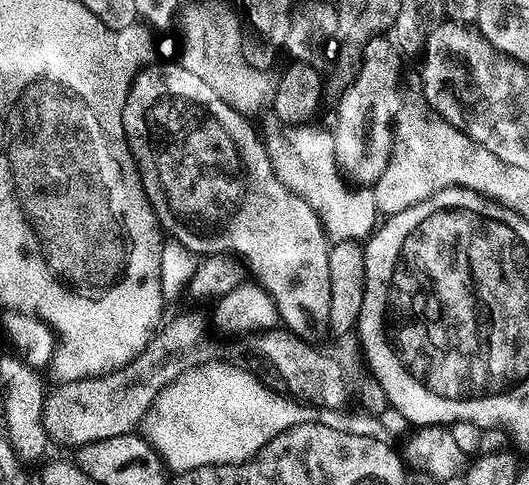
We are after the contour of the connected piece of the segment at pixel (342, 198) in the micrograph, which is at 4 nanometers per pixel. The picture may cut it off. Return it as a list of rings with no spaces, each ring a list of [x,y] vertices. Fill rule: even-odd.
[[[275,114],[267,115],[263,127],[261,123],[261,137],[278,179],[317,211],[332,242],[364,240],[369,233],[367,221],[375,208],[375,192],[367,187],[355,190],[345,183],[346,178],[335,159],[334,134],[316,125],[283,123]]]

